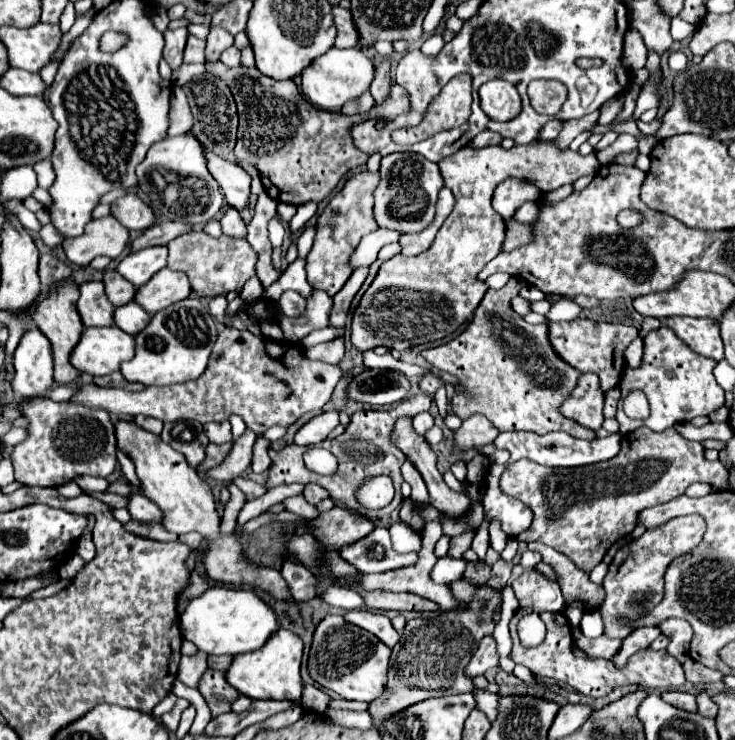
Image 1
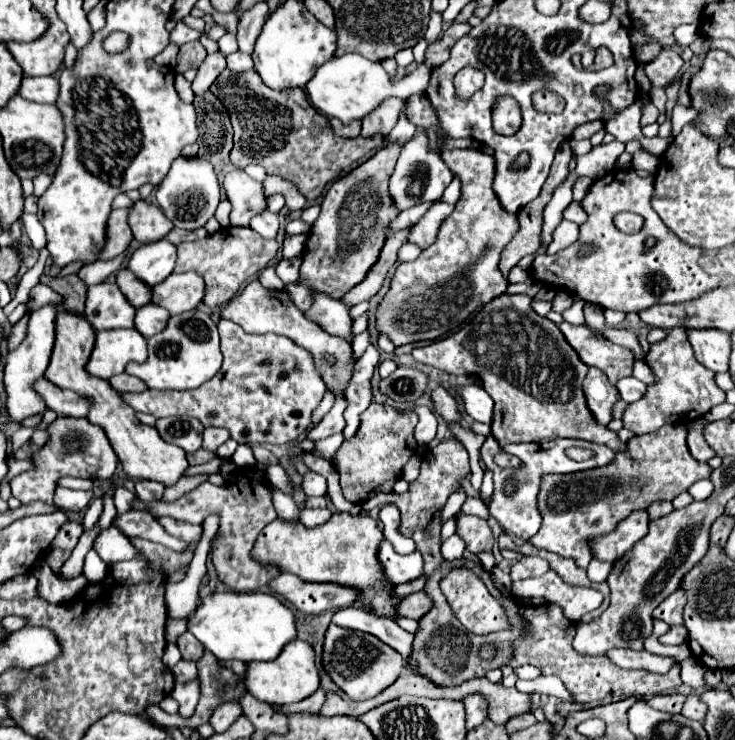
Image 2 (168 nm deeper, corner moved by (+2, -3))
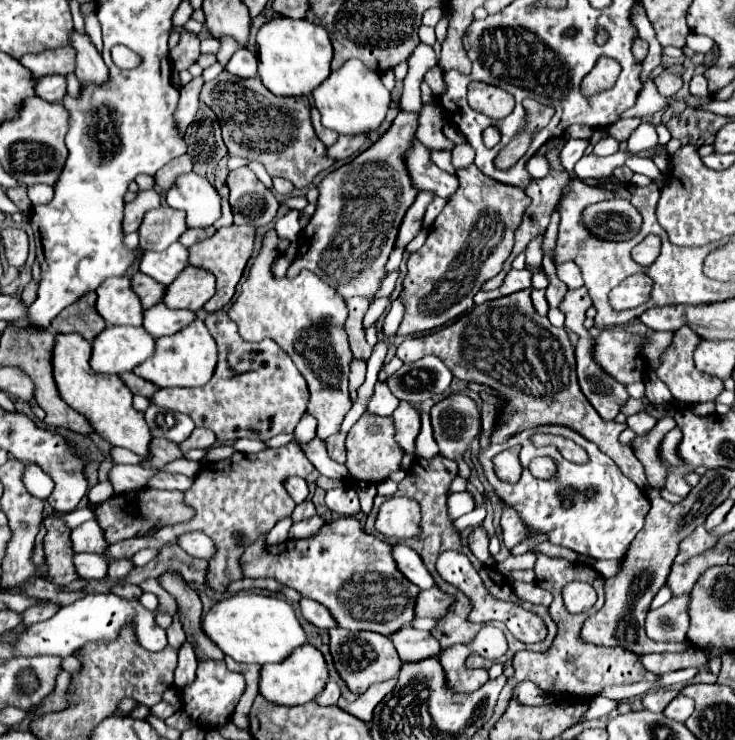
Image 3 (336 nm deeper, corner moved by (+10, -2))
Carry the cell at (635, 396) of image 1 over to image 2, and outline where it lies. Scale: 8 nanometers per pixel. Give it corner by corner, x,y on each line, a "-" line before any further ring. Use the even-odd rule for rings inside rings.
664,424
656,432
634,436
628,442
628,454
618,454
612,466
562,476
544,476
538,494
538,508
544,522
538,534
528,542
536,548
572,558
580,568
586,568
592,560
588,538
612,530
612,526
616,526
624,514
636,510
636,506
650,506
654,500
674,500
694,482
710,478
710,474
712,468
708,464
696,462
688,454
684,424

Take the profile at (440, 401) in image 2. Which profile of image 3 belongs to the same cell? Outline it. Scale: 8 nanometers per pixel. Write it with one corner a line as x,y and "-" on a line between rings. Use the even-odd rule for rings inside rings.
452,393
432,407
434,439
440,455
460,463
460,475
470,477
470,467
462,461
464,451
480,433
480,417
476,403
460,393

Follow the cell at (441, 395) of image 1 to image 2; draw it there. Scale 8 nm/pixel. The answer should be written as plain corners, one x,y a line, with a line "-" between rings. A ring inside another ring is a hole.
458,423
448,425
448,429
457,439
460,440
468,451
470,458
470,469
472,471
472,484
475,486
476,490
480,490
484,474
479,464
480,448
486,437
472,431
467,431

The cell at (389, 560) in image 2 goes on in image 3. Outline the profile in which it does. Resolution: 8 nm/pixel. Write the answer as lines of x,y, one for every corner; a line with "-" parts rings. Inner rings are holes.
396,543
396,545
392,545
392,555
394,555
396,567
400,569
400,573
408,581
412,581
414,585
418,585
420,589
434,587
432,575
428,573
428,569
424,567
424,563
420,561
420,555
414,549
410,549
404,543

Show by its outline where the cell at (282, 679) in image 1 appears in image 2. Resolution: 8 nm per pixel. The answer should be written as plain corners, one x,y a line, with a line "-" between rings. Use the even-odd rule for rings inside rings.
296,640
284,648
276,662
250,662
246,672
246,686
252,696
268,704
294,704
308,698
320,686
320,672
316,666
314,648
308,642

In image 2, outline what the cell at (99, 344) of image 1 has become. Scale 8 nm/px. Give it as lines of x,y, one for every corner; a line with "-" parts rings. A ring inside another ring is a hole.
102,330
96,334
96,346
86,370
108,380
114,374
122,374
128,362
144,362
146,358
146,338
138,330

